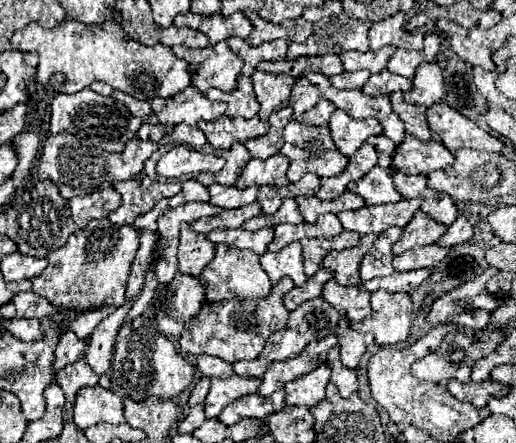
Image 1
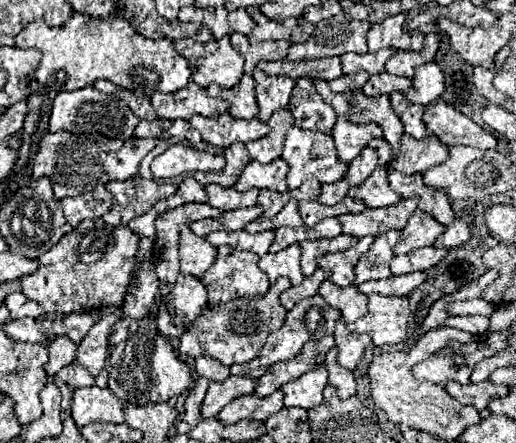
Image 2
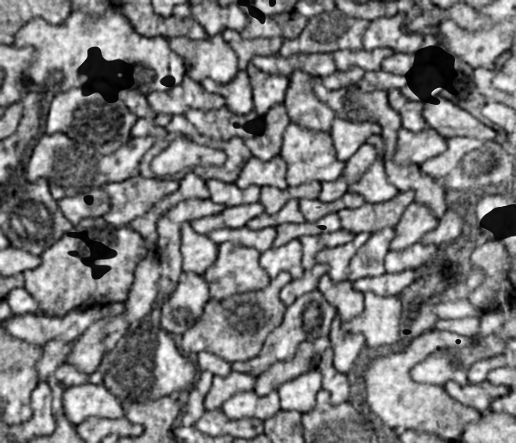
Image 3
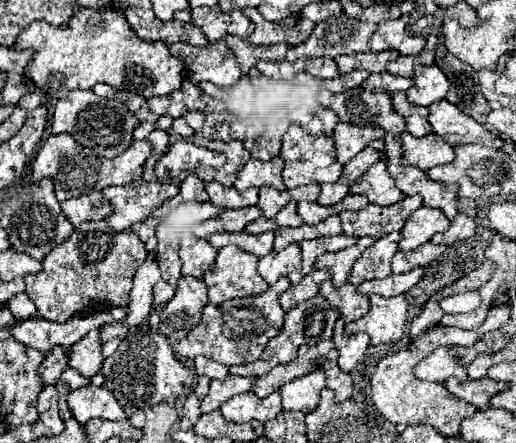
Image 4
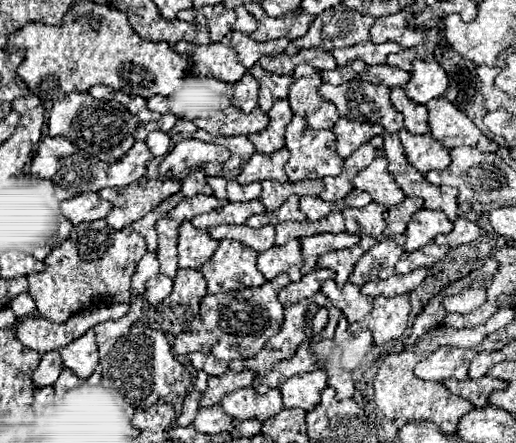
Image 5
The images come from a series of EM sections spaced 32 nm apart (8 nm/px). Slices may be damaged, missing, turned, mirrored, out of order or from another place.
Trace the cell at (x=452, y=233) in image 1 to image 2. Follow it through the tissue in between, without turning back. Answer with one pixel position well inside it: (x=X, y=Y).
(x=459, y=232)

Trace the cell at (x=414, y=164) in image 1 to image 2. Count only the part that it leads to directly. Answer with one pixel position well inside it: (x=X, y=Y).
(x=415, y=156)

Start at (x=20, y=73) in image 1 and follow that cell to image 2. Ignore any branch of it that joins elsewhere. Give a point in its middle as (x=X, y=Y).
(x=20, y=63)

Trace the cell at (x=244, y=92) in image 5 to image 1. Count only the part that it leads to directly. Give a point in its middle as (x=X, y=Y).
(x=243, y=103)

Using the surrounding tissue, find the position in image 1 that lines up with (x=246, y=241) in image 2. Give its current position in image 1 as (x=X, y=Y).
(x=245, y=239)

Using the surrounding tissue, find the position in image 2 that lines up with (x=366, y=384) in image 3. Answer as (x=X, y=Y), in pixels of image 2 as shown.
(x=371, y=380)

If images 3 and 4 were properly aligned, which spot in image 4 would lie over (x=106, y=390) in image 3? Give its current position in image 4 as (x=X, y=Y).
(x=109, y=393)

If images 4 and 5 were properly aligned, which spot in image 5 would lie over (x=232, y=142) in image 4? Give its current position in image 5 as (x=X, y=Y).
(x=236, y=137)

